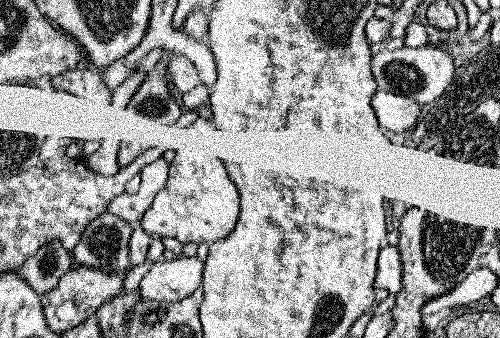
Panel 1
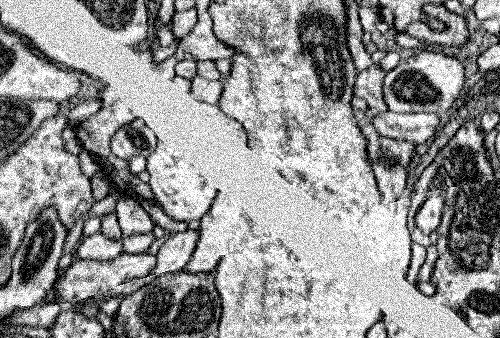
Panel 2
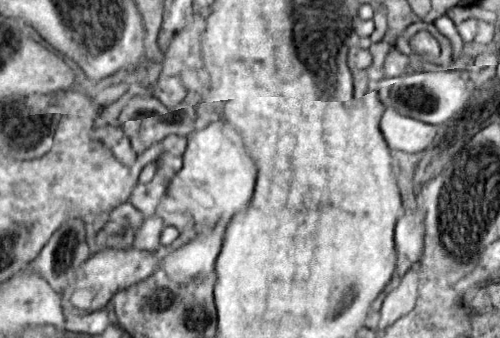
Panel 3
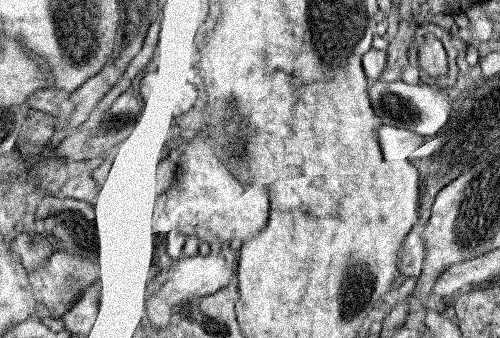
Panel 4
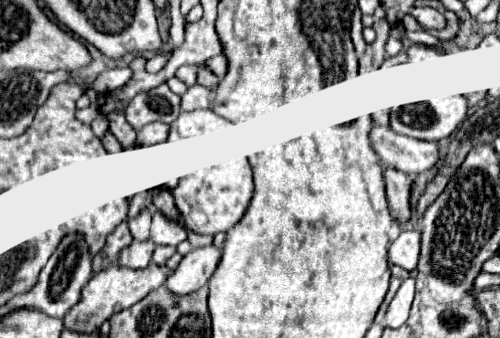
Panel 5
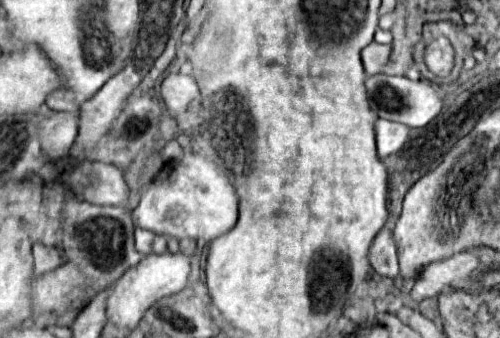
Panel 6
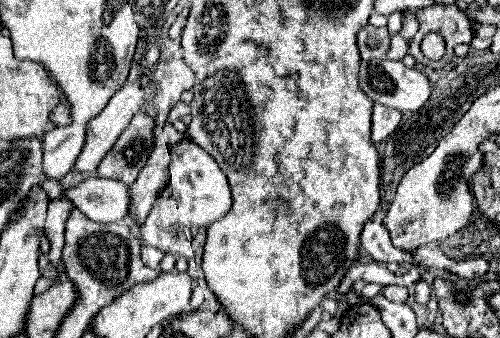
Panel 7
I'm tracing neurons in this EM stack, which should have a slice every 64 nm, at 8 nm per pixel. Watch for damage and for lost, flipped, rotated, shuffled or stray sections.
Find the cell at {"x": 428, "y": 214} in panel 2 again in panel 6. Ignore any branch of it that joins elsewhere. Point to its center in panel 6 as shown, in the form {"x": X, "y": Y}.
{"x": 383, "y": 255}

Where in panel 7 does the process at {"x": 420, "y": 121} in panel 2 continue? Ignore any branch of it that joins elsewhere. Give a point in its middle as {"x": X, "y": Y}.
{"x": 386, "y": 121}

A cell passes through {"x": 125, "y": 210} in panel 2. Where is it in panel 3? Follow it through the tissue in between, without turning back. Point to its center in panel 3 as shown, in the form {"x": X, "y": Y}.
{"x": 182, "y": 222}

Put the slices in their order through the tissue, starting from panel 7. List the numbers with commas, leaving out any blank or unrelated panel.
7, 6, 4, 1, 3, 5, 2

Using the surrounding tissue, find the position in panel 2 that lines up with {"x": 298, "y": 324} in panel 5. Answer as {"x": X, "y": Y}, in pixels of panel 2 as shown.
{"x": 298, "y": 306}

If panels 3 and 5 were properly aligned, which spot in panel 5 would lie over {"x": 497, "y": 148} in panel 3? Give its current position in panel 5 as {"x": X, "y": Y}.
{"x": 492, "y": 169}

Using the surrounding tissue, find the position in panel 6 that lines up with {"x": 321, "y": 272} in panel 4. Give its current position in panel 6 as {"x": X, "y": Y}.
{"x": 291, "y": 268}

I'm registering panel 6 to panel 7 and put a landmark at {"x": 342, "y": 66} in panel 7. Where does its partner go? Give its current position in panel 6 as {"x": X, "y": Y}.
{"x": 347, "y": 82}

